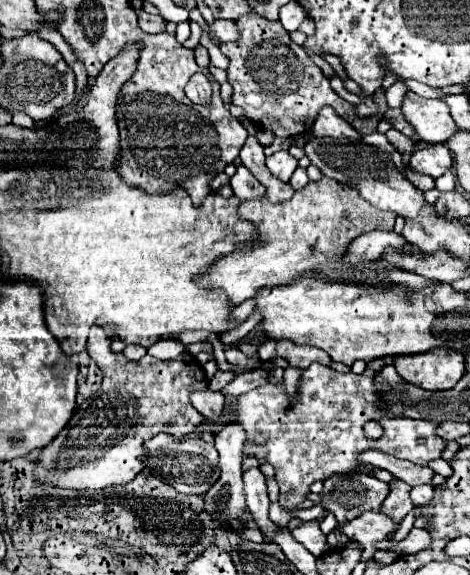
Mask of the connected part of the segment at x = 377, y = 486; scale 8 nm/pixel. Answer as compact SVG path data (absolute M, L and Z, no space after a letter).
M337 475L323 485L321 505L333 511L337 521L351 521L365 511L379 511L389 495L389 483L371 475Z

